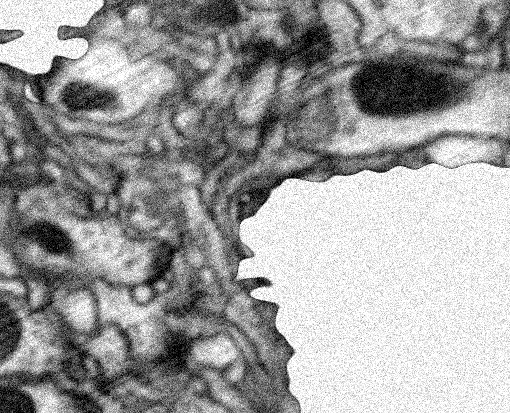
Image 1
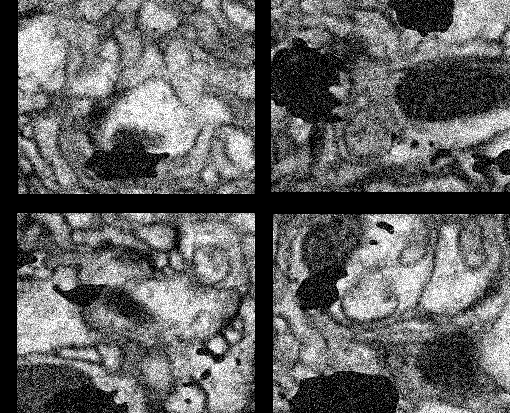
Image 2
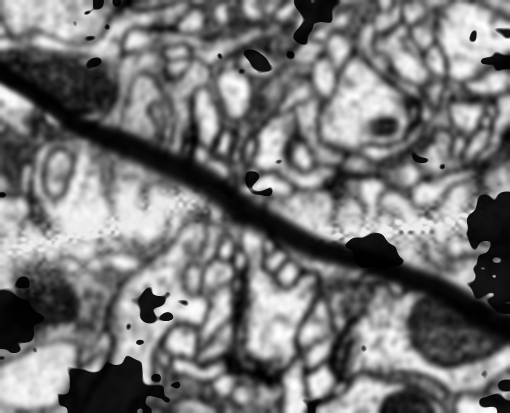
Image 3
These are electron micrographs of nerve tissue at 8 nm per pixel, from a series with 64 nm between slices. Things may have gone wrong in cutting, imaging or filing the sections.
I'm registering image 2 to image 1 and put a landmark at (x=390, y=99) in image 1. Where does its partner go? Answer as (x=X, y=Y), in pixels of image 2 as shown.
(x=437, y=104)

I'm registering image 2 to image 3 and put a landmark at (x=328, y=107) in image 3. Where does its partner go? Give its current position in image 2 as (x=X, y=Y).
(x=187, y=123)

